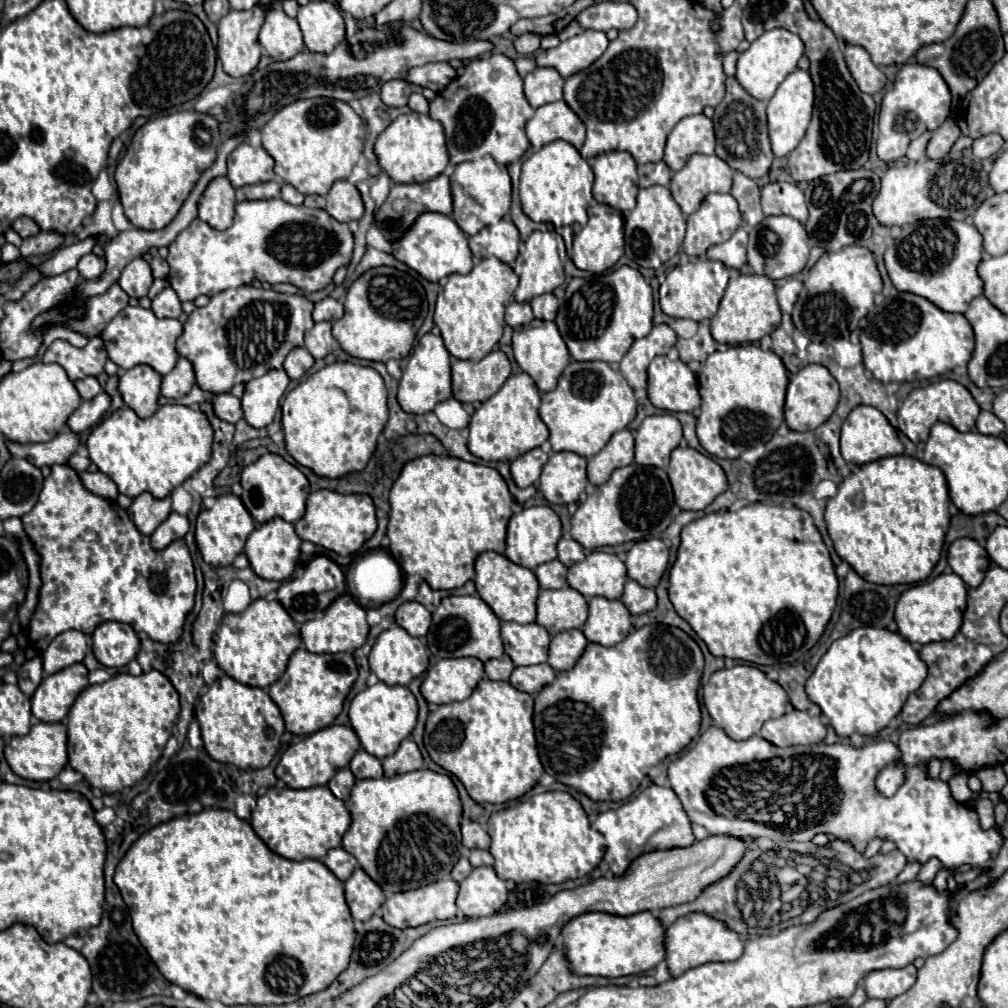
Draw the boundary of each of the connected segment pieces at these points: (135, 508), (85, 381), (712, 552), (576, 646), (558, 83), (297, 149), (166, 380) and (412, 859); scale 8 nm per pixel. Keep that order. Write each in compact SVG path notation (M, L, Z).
M144 492L138 498L134 498L132 506L128 508L128 514L132 516L132 522L136 524L138 532L144 536L150 536L172 512L170 498L158 500L152 494Z
M94 376L76 380L74 384L76 384L76 388L78 388L78 392L80 392L80 396L82 396L84 400L90 400L90 398L94 398L96 394L102 392L102 388L100 388L100 384L98 384L98 380L96 380Z
M748 504L736 512L726 510L726 512L712 512L706 514L698 520L692 520L690 524L684 526L682 530L682 544L678 548L678 556L676 556L676 564L670 570L670 588L668 588L668 596L670 602L674 604L674 610L678 612L678 616L682 616L692 630L706 642L708 650L714 656L724 656L724 658L738 658L738 660L746 660L758 666L778 666L778 664L794 664L798 658L802 658L824 634L832 612L836 608L836 598L838 598L838 576L834 572L834 564L830 558L830 550L826 548L820 532L816 526L812 526L812 516L806 510L800 508L784 508L780 504Z
M566 630L566 632L558 632L556 636L552 636L550 642L550 652L548 652L548 664L560 672L560 670L570 670L576 660L582 656L584 648L586 648L588 640L582 634L582 630Z
M536 68L524 76L524 94L532 108L560 100L562 86L564 78L554 68Z
M334 98L296 100L262 128L262 146L276 160L274 172L302 194L326 196L336 180L346 180L366 142L366 126L350 104Z
M180 358L174 370L162 378L162 396L172 400L182 398L190 392L194 382L196 382L196 376L194 376L192 362L188 358Z
M422 768L392 778L358 780L346 808L352 814L352 824L344 834L342 846L356 856L364 872L386 896L450 878L462 852L462 804L448 774Z

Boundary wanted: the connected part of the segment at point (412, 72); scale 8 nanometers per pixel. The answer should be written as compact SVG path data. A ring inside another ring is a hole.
M432 62L424 66L416 66L408 70L406 80L410 84L430 88L434 92L442 92L456 78L456 70L448 62Z

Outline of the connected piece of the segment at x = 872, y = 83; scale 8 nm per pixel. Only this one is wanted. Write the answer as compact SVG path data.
M846 44L844 58L862 92L876 94L878 90L884 88L884 84L886 84L884 72L870 60L870 54L862 46Z

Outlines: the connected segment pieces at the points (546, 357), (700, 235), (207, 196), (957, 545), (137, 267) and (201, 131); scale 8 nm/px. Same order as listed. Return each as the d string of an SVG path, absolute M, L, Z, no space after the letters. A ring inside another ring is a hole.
M532 320L528 326L516 328L514 336L512 336L512 350L514 350L514 358L516 358L518 366L526 374L532 376L532 380L536 382L540 392L550 392L552 388L556 388L558 376L562 374L562 370L570 362L570 352L568 352L568 348L566 348L554 322Z
M708 194L700 208L688 216L684 252L694 258L704 258L712 244L728 240L740 226L742 216L732 194Z
M214 178L198 200L198 218L214 230L226 230L234 220L234 188L228 178Z
M972 538L954 540L948 548L948 564L968 584L978 586L990 568L988 552Z
M136 258L132 260L120 274L118 284L122 286L122 290L132 296L132 298L142 298L148 294L150 286L152 286L152 272L150 266L144 258Z
M184 110L148 120L132 136L114 176L126 218L142 230L160 230L168 226L202 172L216 160L218 146L220 122L210 114Z

